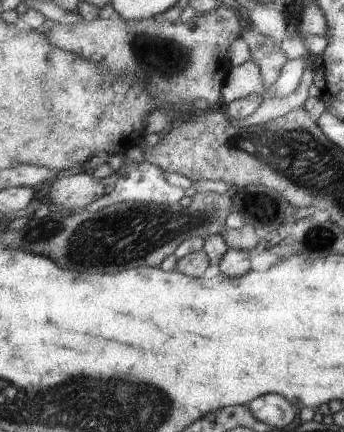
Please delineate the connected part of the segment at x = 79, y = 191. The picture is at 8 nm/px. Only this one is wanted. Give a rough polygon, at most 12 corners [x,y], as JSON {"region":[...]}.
{"region":[[84,170],[59,175],[49,198],[63,208],[88,208],[107,181]]}

